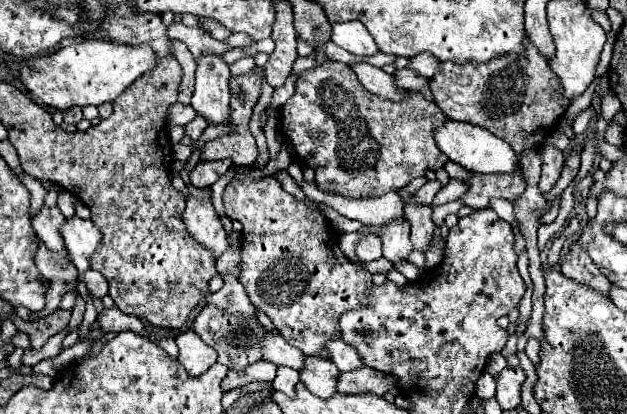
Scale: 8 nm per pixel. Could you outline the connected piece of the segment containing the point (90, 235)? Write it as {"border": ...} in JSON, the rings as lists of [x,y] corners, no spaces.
{"border":[[[74,216],[62,226],[62,238],[78,272],[90,270],[90,258],[102,244],[102,232],[94,226],[94,222]]]}

